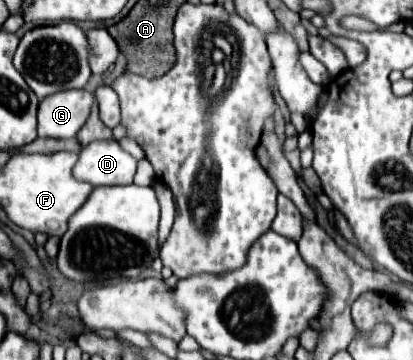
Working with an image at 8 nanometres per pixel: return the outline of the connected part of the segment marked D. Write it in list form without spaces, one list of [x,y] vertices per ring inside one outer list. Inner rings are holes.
[[[114,139],[94,141],[92,145],[84,147],[80,151],[78,163],[74,165],[74,177],[90,183],[94,187],[100,187],[100,185],[130,185],[132,179],[134,179],[134,173],[136,173],[136,159],[130,153],[126,153],[118,145],[118,141],[114,141]]]

